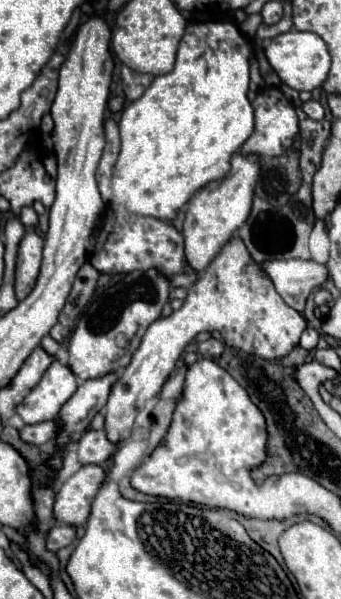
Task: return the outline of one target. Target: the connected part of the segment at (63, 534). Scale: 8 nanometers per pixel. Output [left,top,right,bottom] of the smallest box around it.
[46,524,76,552]

